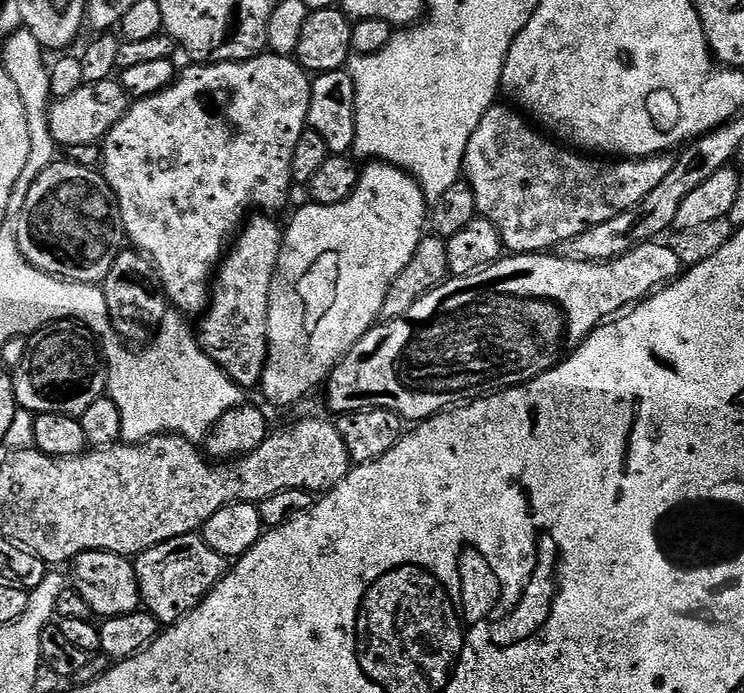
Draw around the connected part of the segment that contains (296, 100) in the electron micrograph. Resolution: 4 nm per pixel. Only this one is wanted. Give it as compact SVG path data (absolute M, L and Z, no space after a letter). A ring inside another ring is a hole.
M261 54L252 60L231 60L225 64L196 62L188 67L192 68L186 69L185 72L183 69L161 92L155 92L153 96L141 96L135 102L129 103L127 114L104 135L102 171L106 182L118 198L125 237L130 241L133 249L143 252L156 267L156 274L160 277L160 287L168 297L169 305L181 314L189 314L188 312L200 314L208 307L210 281L245 217L253 210L284 208L288 203L288 188L292 185L290 158L294 158L294 146L298 143L298 138L302 138L304 129L308 127L312 80L304 67L292 56L275 54Z

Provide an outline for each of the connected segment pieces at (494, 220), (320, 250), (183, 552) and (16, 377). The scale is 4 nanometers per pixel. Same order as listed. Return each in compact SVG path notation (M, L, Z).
M497 102L492 105L490 110L486 110L486 114L478 126L478 130L474 130L474 134L466 146L462 176L474 190L474 202L476 203L477 213L479 213L483 219L489 220L498 230L504 247L509 253L544 254L549 250L559 249L560 245L566 243L570 238L578 238L578 234L586 234L586 230L590 230L594 226L602 226L602 222L610 222L610 218L618 218L618 214L629 212L634 206L641 204L646 198L646 194L650 194L650 190L657 188L657 186L666 179L666 174L670 174L670 170L674 170L674 166L676 165L676 156L672 154L645 156L643 158L612 158L609 160L593 158L588 154L581 154L579 151L573 150L571 147L549 138L543 131L537 130L515 107L512 107L513 109L503 108L502 104L503 103Z
M368 162L363 165L360 181L354 190L354 194L350 194L350 198L346 198L346 202L342 202L338 206L322 206L321 204L314 204L309 202L304 208L297 208L291 213L292 221L289 222L288 228L283 229L284 241L280 244L280 253L278 254L278 266L274 270L274 278L270 282L270 314L268 315L268 361L264 367L264 377L260 379L259 387L264 388L264 396L272 404L296 404L303 398L307 392L312 392L316 387L323 385L327 381L328 376L332 373L336 363L344 357L344 355L354 347L365 334L372 329L373 324L380 320L380 311L382 310L382 302L386 302L386 290L390 290L390 282L394 282L394 278L398 278L398 274L402 274L402 266L406 266L406 262L410 262L410 258L414 254L414 250L418 250L418 242L425 235L426 232L426 217L430 212L430 204L426 199L424 191L420 189L420 183L412 176L408 175L403 168L397 168L394 164L386 164L383 162Z
M193 534L182 538L170 538L170 542L162 542L158 546L150 546L150 550L140 553L134 560L138 590L143 607L158 618L161 625L177 624L183 616L189 616L191 612L215 588L218 581L223 578L226 571L226 558L214 550L204 541L203 535Z
M53 320L51 324L45 324L44 327L39 328L37 332L31 333L27 337L28 349L26 350L26 358L22 358L22 362L12 372L12 385L14 386L14 394L16 395L16 403L21 409L24 409L33 414L41 412L49 412L50 414L66 414L67 416L79 417L86 414L86 409L98 402L100 396L105 395L108 387L108 365L104 358L101 341L98 339L96 333L90 331L86 325L80 323L79 320Z

